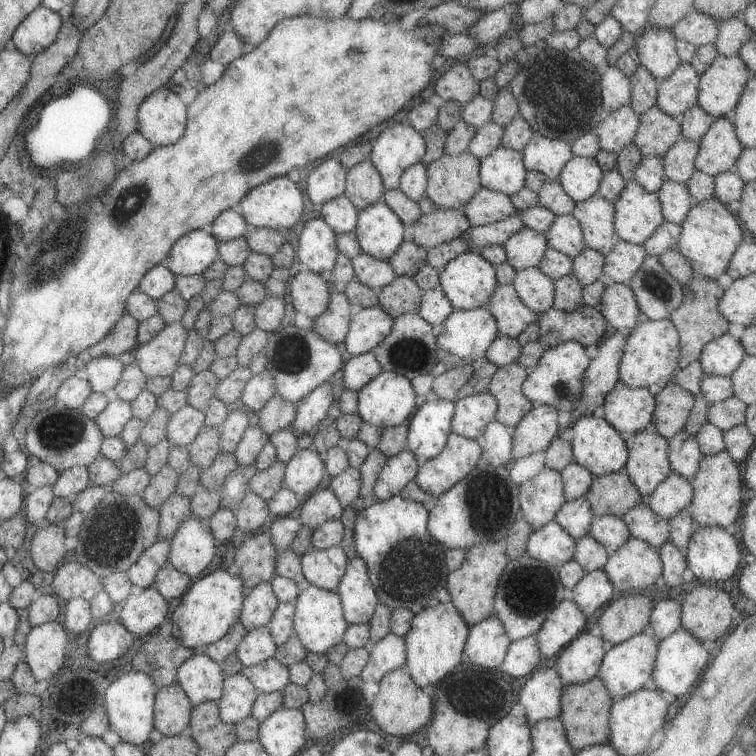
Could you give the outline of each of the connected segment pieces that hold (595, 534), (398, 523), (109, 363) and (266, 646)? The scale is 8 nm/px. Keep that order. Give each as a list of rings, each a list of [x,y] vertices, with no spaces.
[[[611,515],[595,517],[591,521],[588,534],[601,543],[609,554],[615,552],[630,537],[622,517]]]
[[[393,495],[384,501],[373,500],[369,506],[363,507],[357,514],[353,525],[353,544],[359,558],[366,566],[367,576],[379,605],[390,609],[397,607],[409,608],[415,600],[425,607],[427,600],[433,598],[441,588],[446,586],[448,570],[444,561],[446,548],[431,538],[427,532],[427,510],[420,502],[405,500]]]
[[[95,357],[85,363],[80,370],[73,374],[84,380],[93,393],[110,393],[115,383],[119,380],[124,365],[118,357]]]
[[[263,626],[248,630],[238,642],[234,653],[242,666],[246,667],[271,658],[276,647],[269,631]]]

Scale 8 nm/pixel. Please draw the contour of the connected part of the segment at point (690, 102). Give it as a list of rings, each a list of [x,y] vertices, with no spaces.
[[[679,63],[677,68],[657,83],[655,106],[676,119],[685,109],[695,105],[698,74],[689,63]]]

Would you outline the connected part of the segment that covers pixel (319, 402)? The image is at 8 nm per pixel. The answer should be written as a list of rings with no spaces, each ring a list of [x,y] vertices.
[[[327,380],[295,403],[296,411],[290,427],[293,426],[301,434],[312,433],[334,400],[332,385]]]

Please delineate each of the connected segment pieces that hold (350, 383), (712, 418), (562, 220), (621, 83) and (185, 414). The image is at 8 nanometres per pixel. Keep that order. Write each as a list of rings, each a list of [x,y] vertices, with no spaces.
[[[371,351],[352,357],[347,355],[339,370],[342,387],[358,391],[381,371],[379,363]]]
[[[736,396],[710,404],[706,410],[706,421],[716,426],[721,432],[744,422],[747,405]]]
[[[556,215],[544,232],[549,248],[558,250],[569,258],[576,257],[584,248],[579,223],[573,215]]]
[[[614,66],[600,71],[600,99],[606,114],[628,104],[630,99],[630,80],[626,74]]]
[[[182,406],[166,422],[166,436],[171,447],[186,447],[204,425],[204,412]]]

